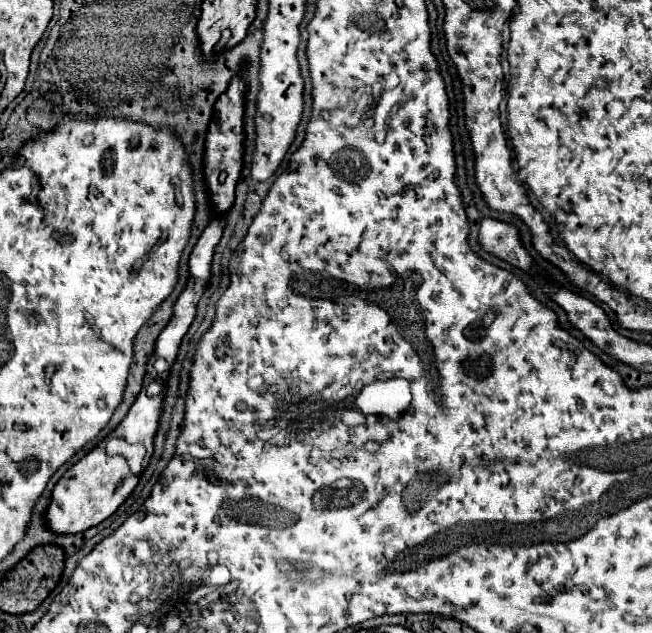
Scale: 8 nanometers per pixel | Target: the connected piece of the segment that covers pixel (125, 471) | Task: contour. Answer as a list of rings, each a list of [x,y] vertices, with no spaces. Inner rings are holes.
[[[107,440],[99,442],[55,484],[51,502],[43,516],[47,530],[51,530],[53,534],[79,534],[91,526],[97,526],[99,522],[109,518],[135,490],[139,478],[129,472],[129,466],[123,458],[109,458],[105,454],[105,442]]]

